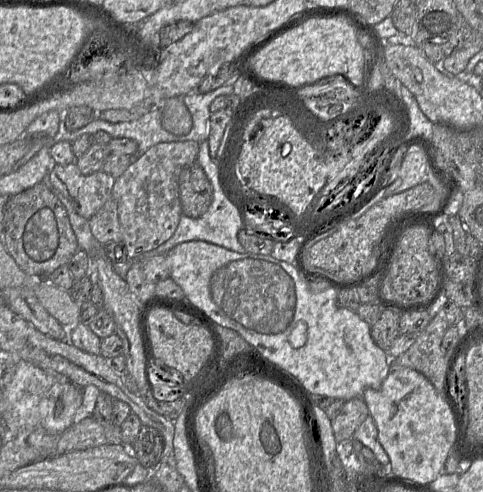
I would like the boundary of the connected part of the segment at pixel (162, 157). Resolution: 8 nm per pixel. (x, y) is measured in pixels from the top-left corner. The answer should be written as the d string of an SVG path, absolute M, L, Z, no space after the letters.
M192 140L162 142L150 147L127 170L115 179L112 189L122 231L122 242L128 260L148 259L142 254L153 250L167 241L175 232L182 214L179 198L179 174L186 165L196 162L199 143Z

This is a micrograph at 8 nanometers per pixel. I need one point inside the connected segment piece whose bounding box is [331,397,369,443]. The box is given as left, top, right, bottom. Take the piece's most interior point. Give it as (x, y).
(355, 411)

